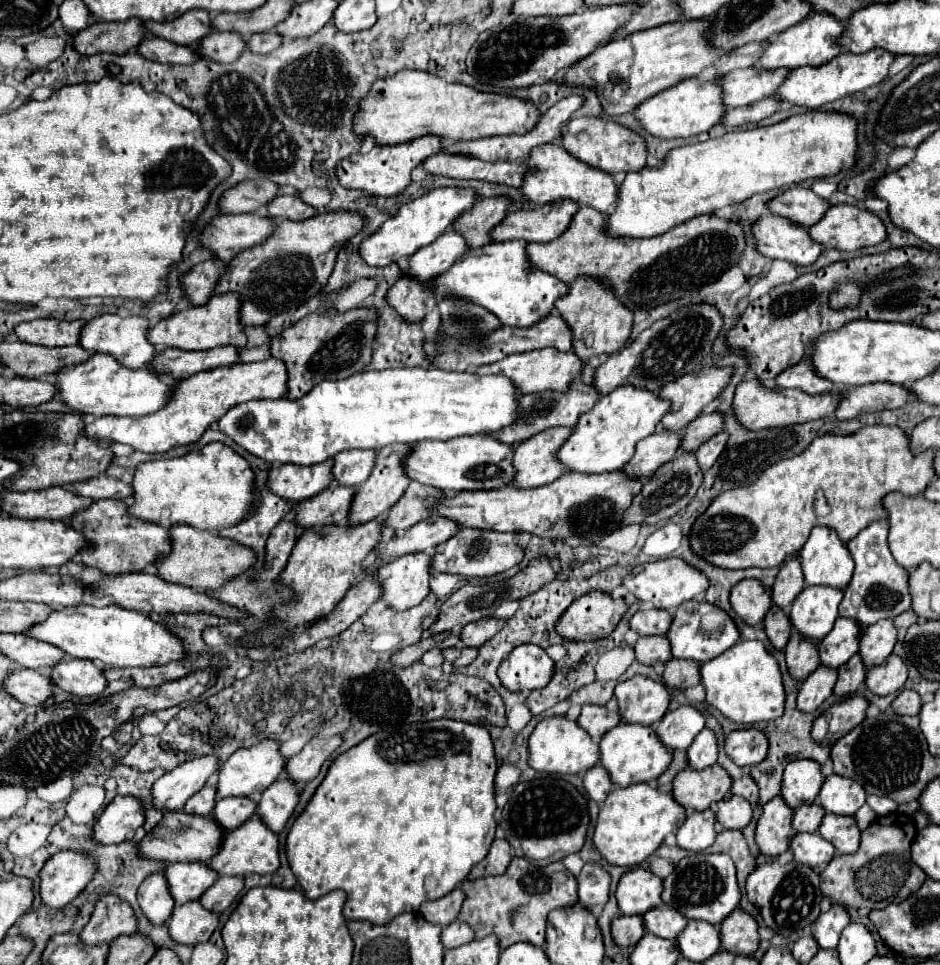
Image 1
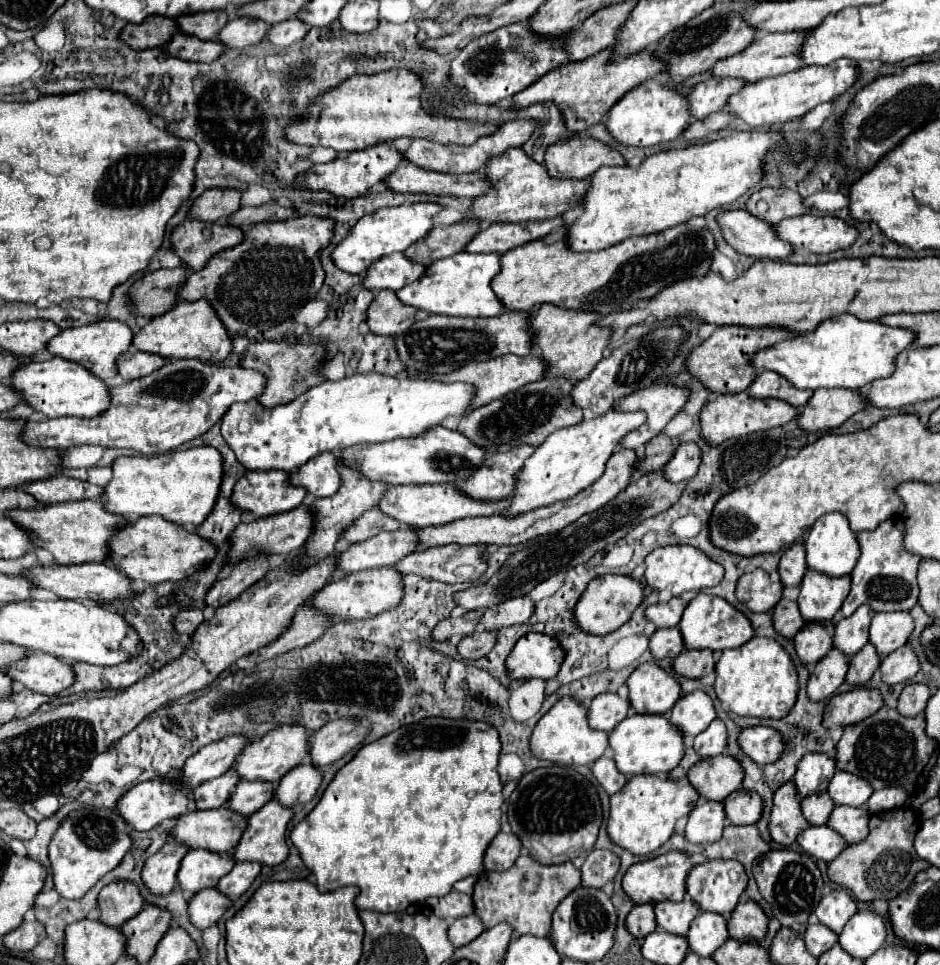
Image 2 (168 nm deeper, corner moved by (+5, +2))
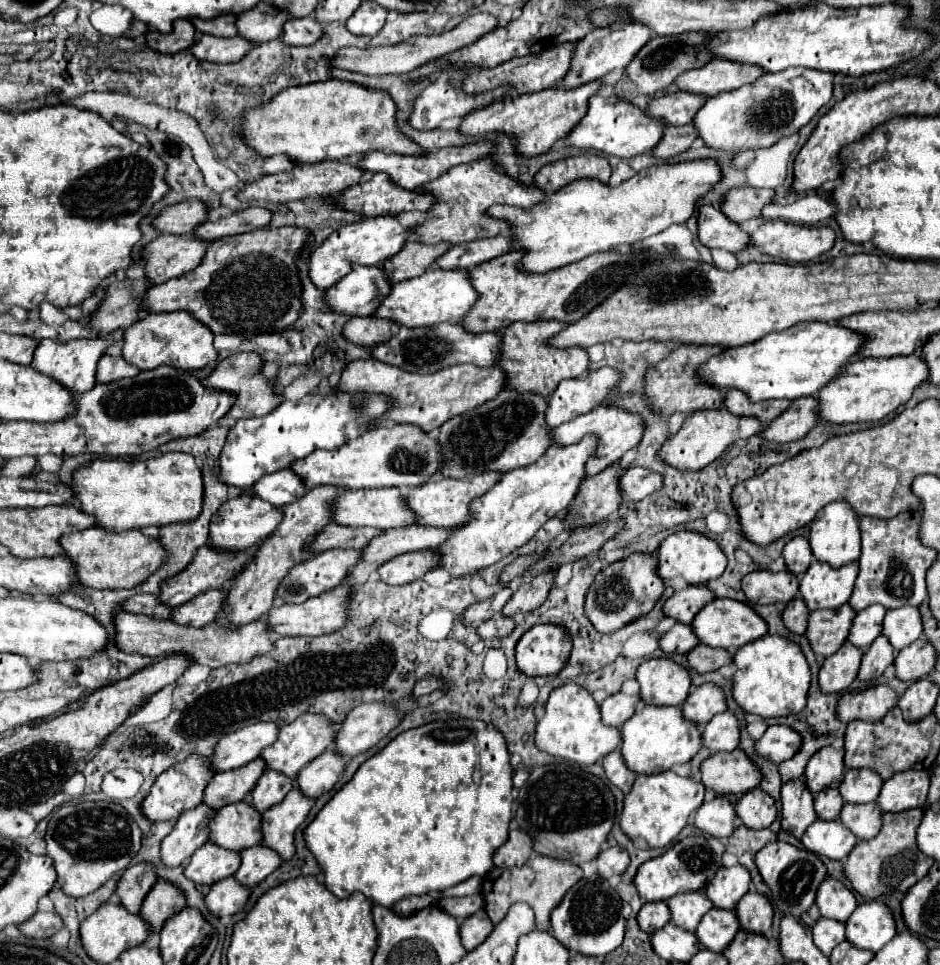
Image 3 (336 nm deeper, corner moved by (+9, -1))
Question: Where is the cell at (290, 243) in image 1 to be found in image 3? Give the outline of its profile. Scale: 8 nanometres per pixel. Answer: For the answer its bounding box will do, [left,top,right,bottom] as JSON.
[144,228,310,336]

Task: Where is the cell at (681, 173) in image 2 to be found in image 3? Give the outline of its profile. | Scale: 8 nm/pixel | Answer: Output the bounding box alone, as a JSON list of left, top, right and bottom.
[488,158,720,272]

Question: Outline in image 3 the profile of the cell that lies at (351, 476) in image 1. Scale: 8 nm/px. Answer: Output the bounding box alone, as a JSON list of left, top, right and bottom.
[254,468,306,506]

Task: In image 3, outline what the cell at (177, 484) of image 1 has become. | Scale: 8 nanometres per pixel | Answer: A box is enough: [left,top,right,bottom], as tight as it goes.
[74,452,202,532]

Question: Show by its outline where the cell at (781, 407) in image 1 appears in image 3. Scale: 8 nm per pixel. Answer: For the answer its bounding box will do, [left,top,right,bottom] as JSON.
[660,408,766,470]

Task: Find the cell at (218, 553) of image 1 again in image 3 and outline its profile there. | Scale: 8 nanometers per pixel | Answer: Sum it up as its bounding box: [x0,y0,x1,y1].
[62,528,168,588]

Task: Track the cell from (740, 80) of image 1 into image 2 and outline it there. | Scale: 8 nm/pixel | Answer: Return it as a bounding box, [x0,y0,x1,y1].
[688,77,744,119]

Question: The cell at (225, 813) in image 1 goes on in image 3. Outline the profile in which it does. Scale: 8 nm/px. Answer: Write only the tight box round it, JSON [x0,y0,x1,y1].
[248,770,294,812]

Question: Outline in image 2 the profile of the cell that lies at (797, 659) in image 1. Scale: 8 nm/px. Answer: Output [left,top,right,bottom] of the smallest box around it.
[794,623,834,665]

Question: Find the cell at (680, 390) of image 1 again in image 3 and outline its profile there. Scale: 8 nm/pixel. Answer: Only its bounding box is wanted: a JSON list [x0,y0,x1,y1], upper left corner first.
[552,404,646,478]

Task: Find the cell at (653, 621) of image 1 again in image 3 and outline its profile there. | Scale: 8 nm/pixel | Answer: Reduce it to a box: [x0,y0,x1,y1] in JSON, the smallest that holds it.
[664,586,714,624]

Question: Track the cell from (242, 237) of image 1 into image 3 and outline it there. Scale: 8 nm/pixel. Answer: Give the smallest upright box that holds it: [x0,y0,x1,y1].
[142,234,206,284]

